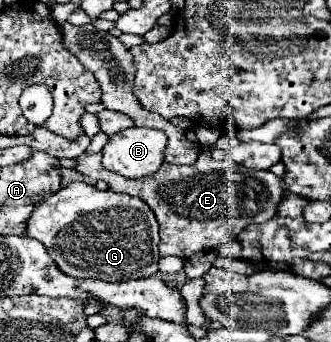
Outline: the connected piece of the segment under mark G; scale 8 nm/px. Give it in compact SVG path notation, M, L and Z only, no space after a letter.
M69 183L55 195L43 199L39 207L35 207L31 219L27 219L27 237L41 241L51 259L57 263L59 271L71 277L103 279L119 283L123 279L141 279L157 273L159 225L153 211L139 197L115 193L111 189L99 191L95 185L89 183Z

